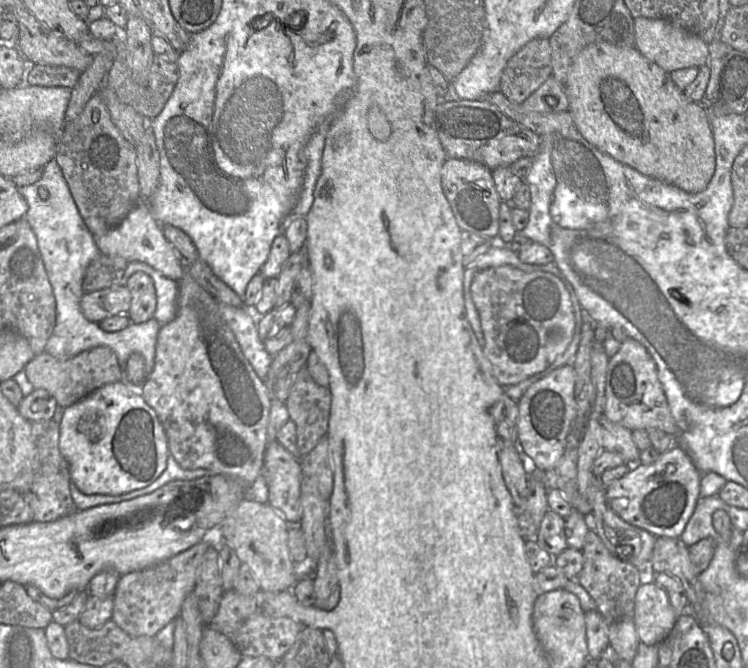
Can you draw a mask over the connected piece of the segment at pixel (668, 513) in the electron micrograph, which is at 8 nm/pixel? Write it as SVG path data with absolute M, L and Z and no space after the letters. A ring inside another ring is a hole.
M675 446L650 465L640 462L632 465L625 475L606 486L606 498L613 511L627 523L655 537L679 538L700 497L701 476L689 456Z

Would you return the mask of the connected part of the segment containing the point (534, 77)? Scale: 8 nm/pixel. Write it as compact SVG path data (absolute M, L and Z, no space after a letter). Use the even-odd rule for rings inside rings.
M549 38L527 42L507 62L500 80L500 91L512 102L522 103L552 74Z

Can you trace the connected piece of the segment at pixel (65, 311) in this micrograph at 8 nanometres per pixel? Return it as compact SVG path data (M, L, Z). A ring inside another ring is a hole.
M55 159L43 167L42 177L34 184L18 188L18 192L28 205L24 219L34 232L38 249L40 251L49 282L51 284L56 303L56 320L54 330L49 337L44 351L58 359L69 359L83 351L105 346L110 348L116 355L121 372L122 380L131 391L139 391L141 387L134 386L124 377L127 360L133 353L139 353L144 359L146 377L150 375L155 364L155 347L157 334L162 325L172 321L176 315L176 301L178 296L178 281L166 277L160 271L148 264L132 261L123 273L119 284L126 285L127 280L135 272L144 272L153 280L156 291L156 308L149 321L141 324L130 323L125 329L116 332L105 332L99 324L85 318L80 308L80 299L85 293L82 282L86 269L91 261L101 255L94 235L85 225L63 173ZM46 189L48 198L43 200L38 191Z

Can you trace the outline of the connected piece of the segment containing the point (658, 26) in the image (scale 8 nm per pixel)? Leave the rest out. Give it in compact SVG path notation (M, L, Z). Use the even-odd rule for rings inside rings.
M637 17L634 19L635 46L646 58L666 72L708 63L708 43L698 35L665 19Z

